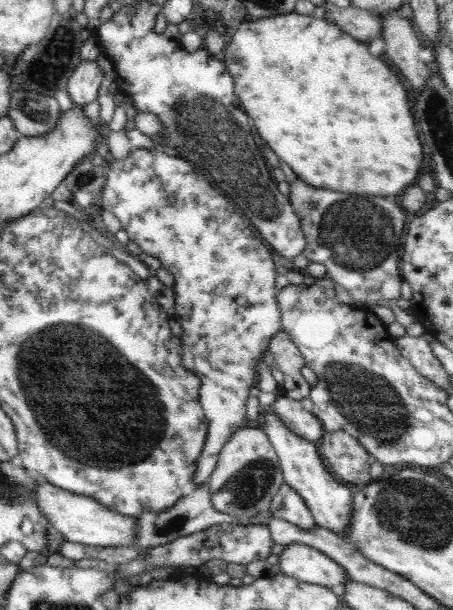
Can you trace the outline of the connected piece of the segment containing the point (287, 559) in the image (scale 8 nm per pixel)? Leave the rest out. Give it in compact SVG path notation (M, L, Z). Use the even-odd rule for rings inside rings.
M301 542L287 544L279 554L278 564L280 572L286 576L336 591L350 580L338 562L326 556L326 553Z

